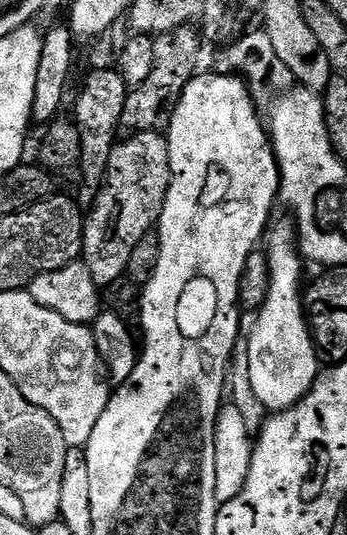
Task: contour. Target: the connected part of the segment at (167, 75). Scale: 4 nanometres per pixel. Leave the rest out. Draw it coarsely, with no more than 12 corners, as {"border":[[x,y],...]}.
{"border":[[200,33],[154,39],[146,83],[124,102],[122,127],[164,131],[196,77]]}

